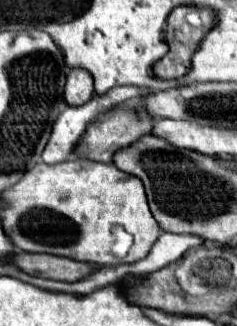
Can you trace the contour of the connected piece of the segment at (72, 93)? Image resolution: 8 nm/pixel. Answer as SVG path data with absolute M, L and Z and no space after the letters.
M71 69L65 85L65 101L69 105L83 105L93 95L93 77L85 69Z

